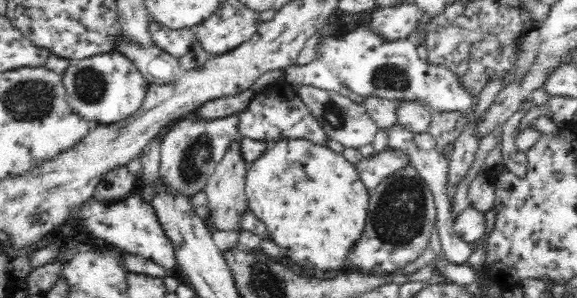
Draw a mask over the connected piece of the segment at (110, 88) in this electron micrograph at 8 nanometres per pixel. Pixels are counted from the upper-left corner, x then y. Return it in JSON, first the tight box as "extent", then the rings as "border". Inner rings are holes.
{"extent":[62,51,149,126],"border":[[[120,51],[99,53],[93,57],[69,60],[62,84],[71,111],[94,125],[105,126],[130,118],[139,112],[149,83],[131,59]]]}

